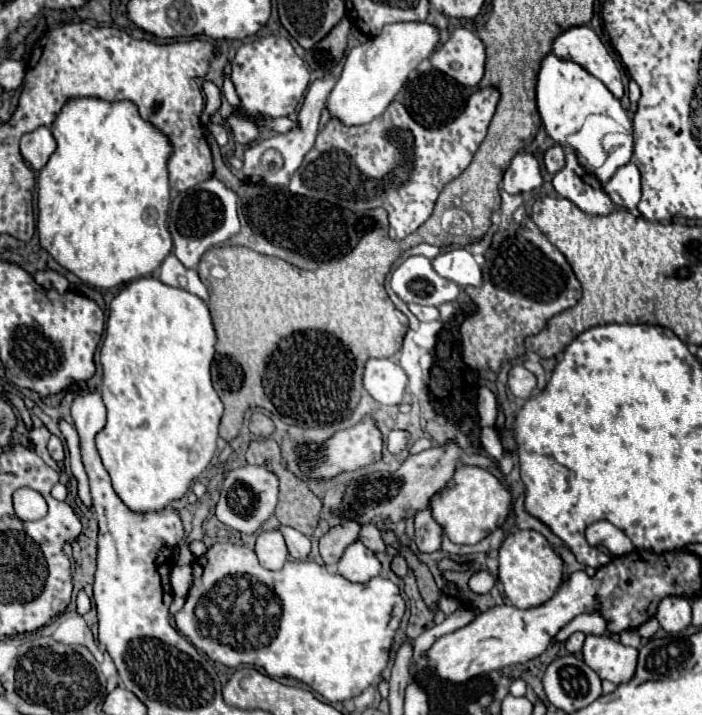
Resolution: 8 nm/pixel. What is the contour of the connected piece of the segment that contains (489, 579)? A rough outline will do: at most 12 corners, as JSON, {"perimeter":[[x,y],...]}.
{"perimeter":[[478,571],[468,587],[478,595],[490,593],[496,585],[492,571]]}

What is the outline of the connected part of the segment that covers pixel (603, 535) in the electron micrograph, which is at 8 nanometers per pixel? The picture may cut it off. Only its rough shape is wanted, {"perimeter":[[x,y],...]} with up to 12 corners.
{"perimeter":[[610,521],[586,529],[592,547],[614,555],[634,551],[632,541]]}

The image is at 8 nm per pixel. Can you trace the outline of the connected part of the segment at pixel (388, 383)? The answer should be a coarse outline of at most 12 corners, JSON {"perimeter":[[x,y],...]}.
{"perimeter":[[370,359],[366,391],[382,405],[400,405],[408,377],[390,359]]}

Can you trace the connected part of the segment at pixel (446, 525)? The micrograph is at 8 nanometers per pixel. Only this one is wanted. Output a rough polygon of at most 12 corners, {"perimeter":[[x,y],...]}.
{"perimeter":[[456,465],[430,497],[432,519],[458,545],[490,535],[510,511],[486,469]]}

